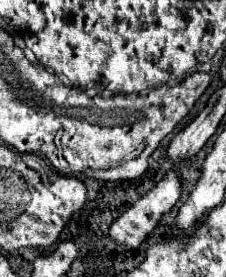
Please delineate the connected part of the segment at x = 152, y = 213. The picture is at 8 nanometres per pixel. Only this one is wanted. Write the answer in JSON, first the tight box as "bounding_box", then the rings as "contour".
{"bounding_box":[109,169,181,251],"contour":[[[171,169],[163,175],[163,179],[159,183],[155,183],[155,187],[145,195],[141,197],[137,203],[133,203],[129,209],[125,209],[119,219],[115,219],[109,227],[109,235],[119,243],[123,245],[127,251],[129,249],[137,249],[145,239],[147,235],[157,227],[159,219],[163,213],[171,211],[171,207],[175,205],[175,201],[179,199],[179,193],[181,193],[181,171],[179,169]]]}

